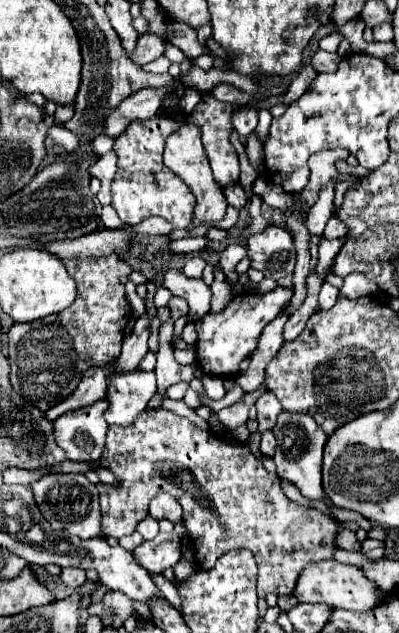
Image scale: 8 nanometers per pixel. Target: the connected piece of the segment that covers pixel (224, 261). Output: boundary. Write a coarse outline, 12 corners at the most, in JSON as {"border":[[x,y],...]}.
{"border":[[228,245],[218,265],[228,275],[232,289],[240,287],[234,271],[246,257],[244,245]]}

